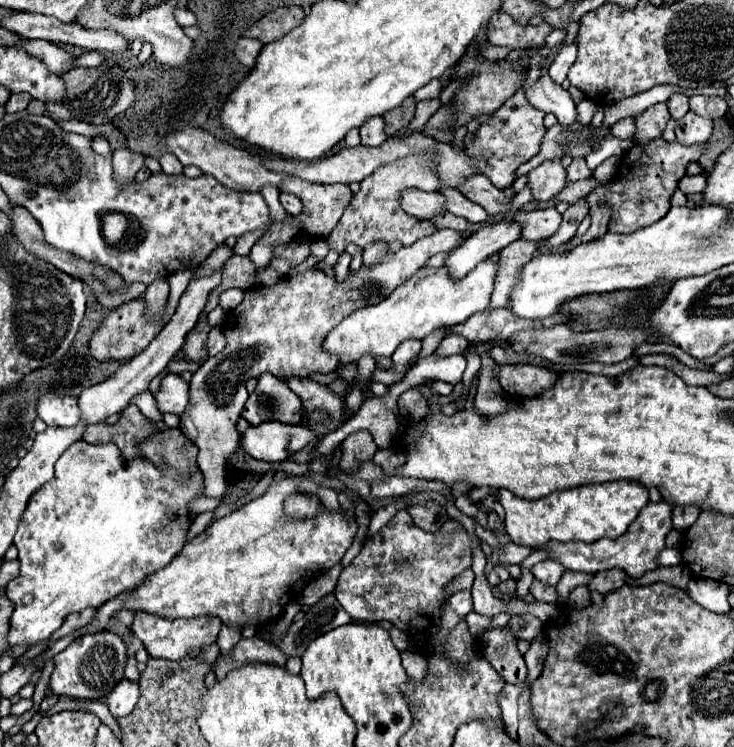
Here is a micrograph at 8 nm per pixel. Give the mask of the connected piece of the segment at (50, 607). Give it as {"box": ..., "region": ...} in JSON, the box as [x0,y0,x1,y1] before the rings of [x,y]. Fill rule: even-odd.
{"box":[6,440,204,648],"region":[[[78,440],[74,444],[70,444],[70,448],[58,458],[56,462],[56,474],[54,478],[44,484],[44,488],[40,488],[32,500],[28,502],[26,512],[22,514],[22,520],[18,524],[18,532],[14,536],[14,544],[18,548],[18,559],[20,560],[19,576],[11,580],[6,586],[6,595],[14,604],[12,618],[10,618],[10,632],[6,636],[8,644],[14,646],[24,646],[24,648],[32,648],[36,644],[42,644],[50,638],[52,632],[56,632],[64,618],[72,612],[82,612],[84,608],[98,608],[104,602],[108,602],[110,598],[118,596],[120,592],[134,588],[136,584],[140,584],[140,580],[144,580],[144,576],[156,572],[158,568],[164,568],[186,544],[186,536],[188,536],[188,528],[196,518],[196,512],[190,508],[190,502],[196,498],[204,498],[204,476],[202,472],[196,468],[194,472],[190,472],[190,476],[182,476],[178,470],[174,468],[156,468],[148,458],[134,458],[128,460],[122,456],[122,452],[116,448],[116,444],[88,444],[84,440]]]}

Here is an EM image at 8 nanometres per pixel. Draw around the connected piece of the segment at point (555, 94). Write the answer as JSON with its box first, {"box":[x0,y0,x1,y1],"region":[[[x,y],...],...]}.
{"box":[526,74,578,128],"region":[[[548,74],[542,76],[532,88],[526,90],[526,98],[536,108],[556,114],[558,122],[564,128],[572,126],[572,122],[578,122],[574,100],[570,98],[570,94],[566,90],[562,90],[560,84],[552,82],[552,78]]]}

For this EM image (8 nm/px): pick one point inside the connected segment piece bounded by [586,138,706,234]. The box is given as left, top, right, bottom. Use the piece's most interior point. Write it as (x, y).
(640, 194)

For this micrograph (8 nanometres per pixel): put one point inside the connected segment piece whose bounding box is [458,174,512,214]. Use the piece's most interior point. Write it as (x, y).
(479, 189)

